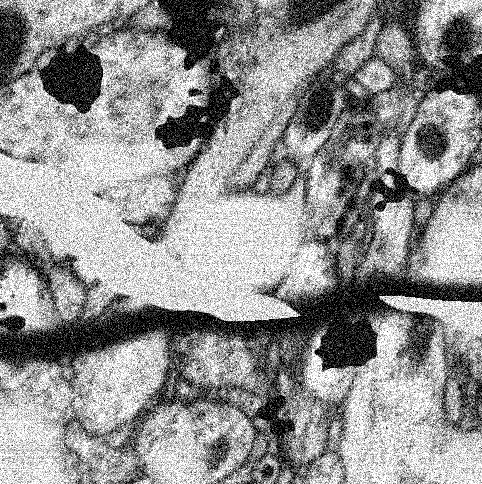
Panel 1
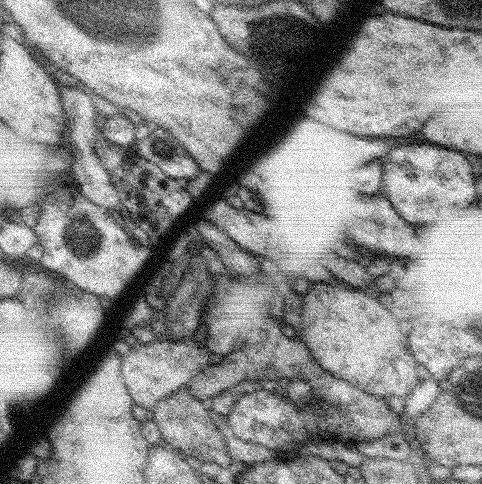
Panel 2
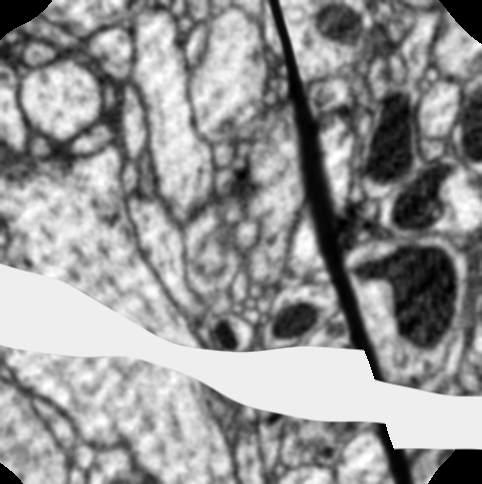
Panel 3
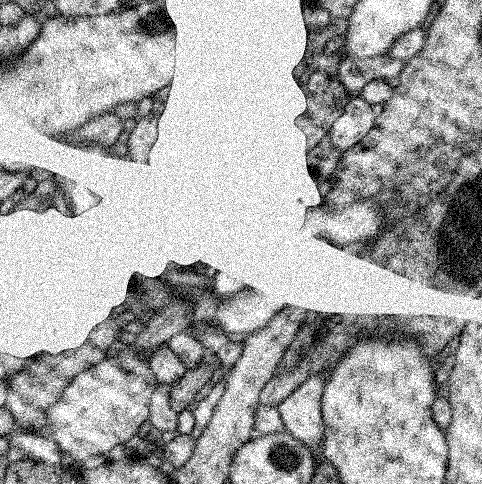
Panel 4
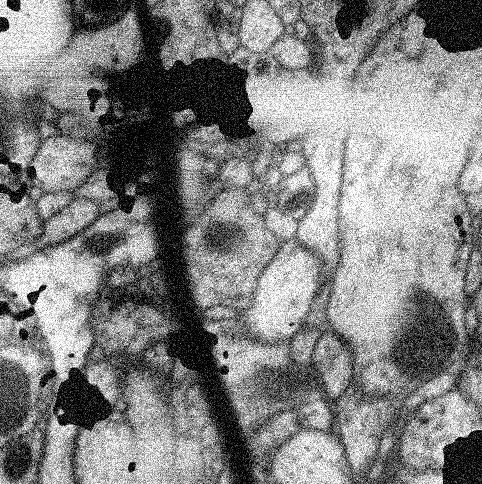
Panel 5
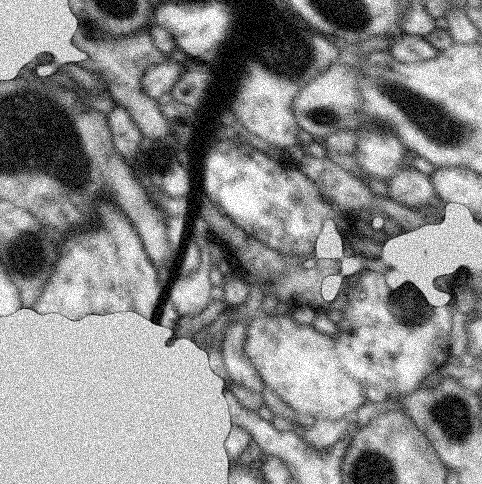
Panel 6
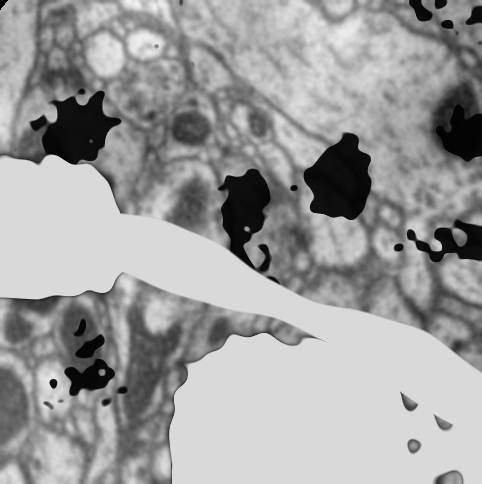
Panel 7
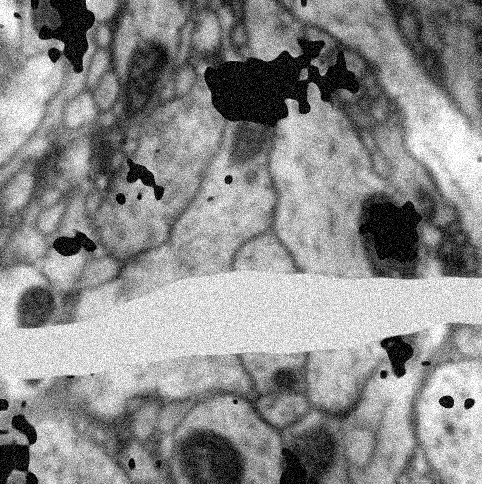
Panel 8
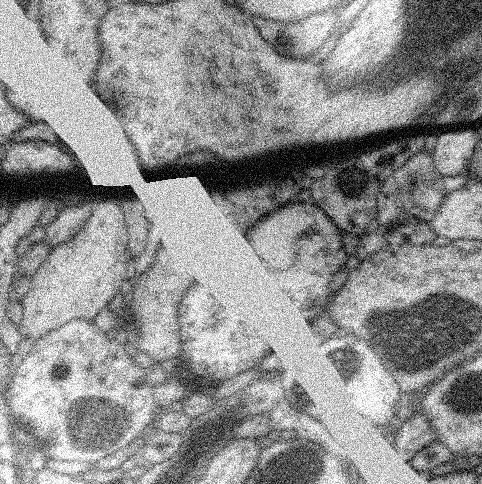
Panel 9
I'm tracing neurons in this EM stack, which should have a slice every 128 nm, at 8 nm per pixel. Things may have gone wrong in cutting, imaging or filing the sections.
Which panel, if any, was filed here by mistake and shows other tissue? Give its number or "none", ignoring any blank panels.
8

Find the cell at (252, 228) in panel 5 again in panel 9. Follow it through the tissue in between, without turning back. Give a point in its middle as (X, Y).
(151, 320)

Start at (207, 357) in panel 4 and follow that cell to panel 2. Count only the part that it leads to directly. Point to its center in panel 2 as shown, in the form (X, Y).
(350, 271)

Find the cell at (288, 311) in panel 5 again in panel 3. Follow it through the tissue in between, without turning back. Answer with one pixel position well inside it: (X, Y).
(158, 72)

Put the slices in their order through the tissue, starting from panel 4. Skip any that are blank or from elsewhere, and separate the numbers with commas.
4, 2, 1, 6, 9, 3, 7, 5

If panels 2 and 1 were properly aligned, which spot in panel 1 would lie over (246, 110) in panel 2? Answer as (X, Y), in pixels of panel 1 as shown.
(248, 55)

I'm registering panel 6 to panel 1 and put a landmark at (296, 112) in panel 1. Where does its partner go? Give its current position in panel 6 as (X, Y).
(149, 175)

